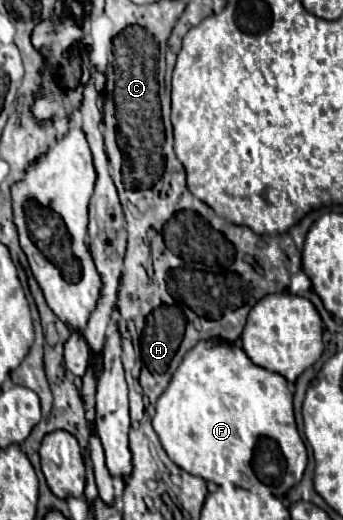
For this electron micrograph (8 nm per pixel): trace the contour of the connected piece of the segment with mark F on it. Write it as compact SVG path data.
M218 340L198 342L186 354L166 392L158 398L152 424L174 464L218 486L232 482L234 486L256 494L284 498L286 492L302 480L308 464L308 452L296 428L292 392L288 390L286 380L280 374L252 364L246 352L236 344Z

